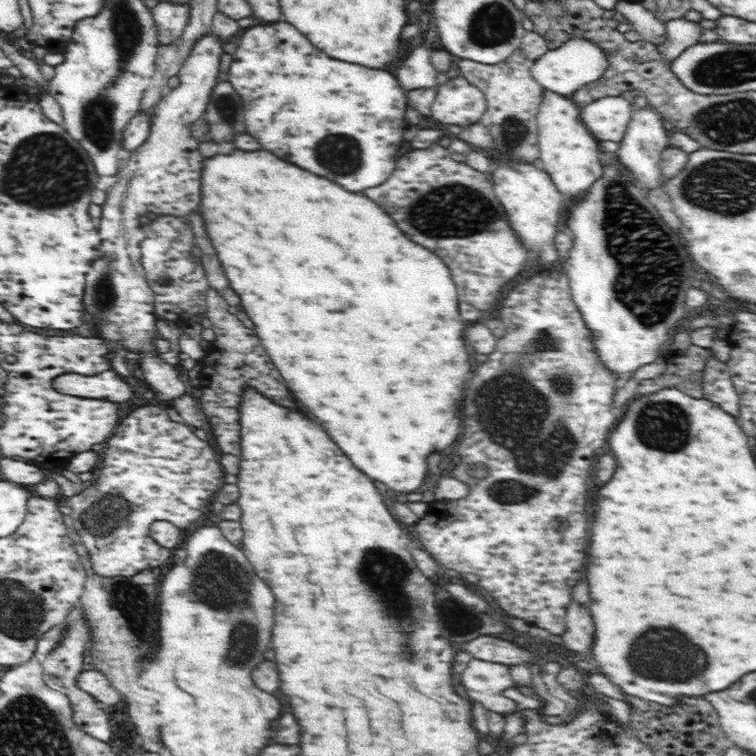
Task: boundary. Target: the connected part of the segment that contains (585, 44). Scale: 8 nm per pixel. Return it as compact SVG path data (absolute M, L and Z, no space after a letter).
M574 37L558 48L548 49L538 60L534 61L530 72L539 85L546 91L571 98L582 86L590 85L602 78L610 66L608 57L596 43L582 37Z

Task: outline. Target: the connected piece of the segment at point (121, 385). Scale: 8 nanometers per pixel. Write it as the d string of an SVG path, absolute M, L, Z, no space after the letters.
M112 368L96 376L78 376L73 372L56 376L53 387L62 394L80 398L104 398L110 402L128 402L132 388Z

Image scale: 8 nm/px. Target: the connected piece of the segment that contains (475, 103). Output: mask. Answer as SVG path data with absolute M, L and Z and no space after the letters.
M463 76L448 79L436 90L431 112L442 124L465 127L478 123L487 110L485 94Z

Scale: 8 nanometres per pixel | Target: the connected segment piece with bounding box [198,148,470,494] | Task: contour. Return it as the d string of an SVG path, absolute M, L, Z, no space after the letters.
M235 148L230 154L204 158L200 184L202 194L198 210L206 220L206 233L210 234L210 241L224 266L224 273L228 274L229 286L240 296L248 318L256 324L255 333L260 340L264 340L262 346L284 376L286 386L290 388L294 398L302 404L308 404L306 408L318 420L322 420L320 426L324 426L336 446L344 454L348 454L348 458L360 472L364 472L376 482L386 484L396 492L414 494L414 490L418 490L426 478L428 456L432 452L444 452L462 434L460 404L464 396L464 380L470 374L470 356L464 348L464 322L460 318L460 312L456 310L456 286L450 276L450 270L436 254L408 240L400 232L400 228L396 228L396 222L392 222L392 218L378 204L370 202L368 198L362 198L360 194L348 194L342 186L332 184L330 180L324 180L320 176L312 176L306 170L284 162L266 150L244 152Z

